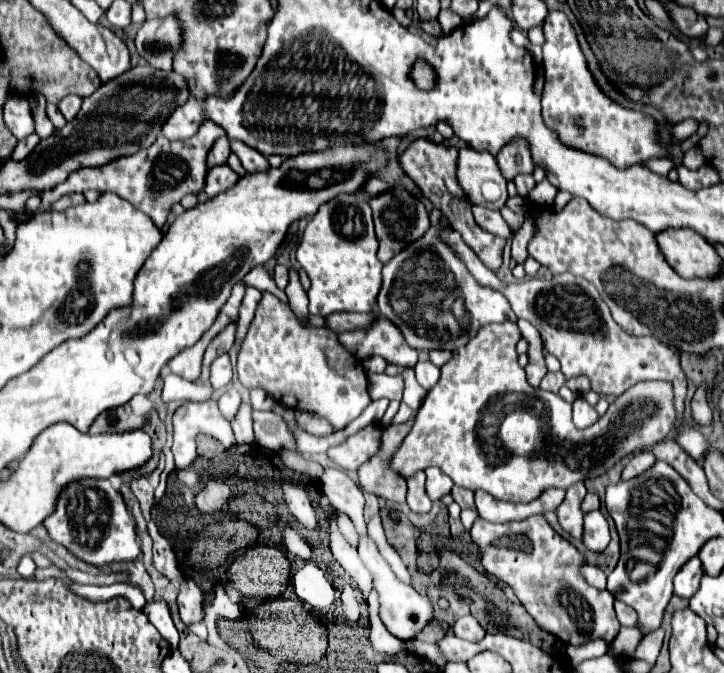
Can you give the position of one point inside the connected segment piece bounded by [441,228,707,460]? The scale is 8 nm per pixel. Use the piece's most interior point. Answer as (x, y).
(576, 326)

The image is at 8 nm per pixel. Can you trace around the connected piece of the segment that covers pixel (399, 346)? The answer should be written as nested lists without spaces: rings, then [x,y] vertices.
[[[379,318],[367,330],[345,332],[337,336],[343,348],[349,348],[353,356],[365,360],[369,356],[381,356],[387,364],[399,368],[413,368],[419,360],[419,352],[405,344],[401,332],[387,320]]]

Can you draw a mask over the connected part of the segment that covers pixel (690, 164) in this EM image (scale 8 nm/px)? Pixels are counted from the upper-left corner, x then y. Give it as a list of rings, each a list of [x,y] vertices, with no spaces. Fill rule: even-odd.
[[[698,145],[685,153],[682,164],[691,170],[696,170],[705,164],[705,159]]]

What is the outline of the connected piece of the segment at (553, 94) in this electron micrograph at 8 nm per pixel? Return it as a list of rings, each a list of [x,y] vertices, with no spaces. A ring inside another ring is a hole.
[[[559,10],[549,12],[543,30],[547,38],[543,46],[545,88],[541,98],[545,124],[553,128],[565,144],[605,156],[617,168],[641,164],[653,156],[665,158],[667,146],[657,140],[653,120],[641,112],[625,110],[599,90],[587,68],[585,56],[581,54],[575,30],[567,16]]]

